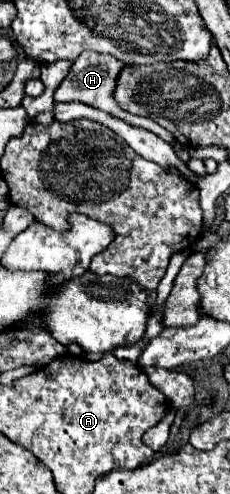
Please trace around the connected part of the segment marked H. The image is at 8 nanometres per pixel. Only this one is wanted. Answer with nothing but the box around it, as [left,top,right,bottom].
[54,51,174,143]

